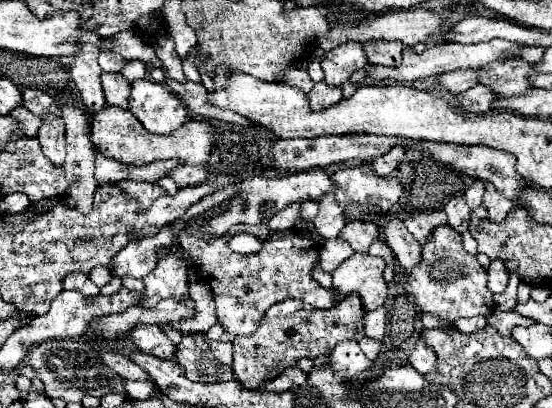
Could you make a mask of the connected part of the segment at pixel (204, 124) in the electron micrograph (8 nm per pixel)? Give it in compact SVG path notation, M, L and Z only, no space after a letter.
M104 107L102 111L94 113L92 119L92 143L96 145L96 149L108 157L136 165L168 159L178 159L182 165L208 165L216 139L216 129L208 121L198 119L188 119L184 127L180 127L172 135L152 135L150 131L144 131L144 125L128 109L120 107Z

